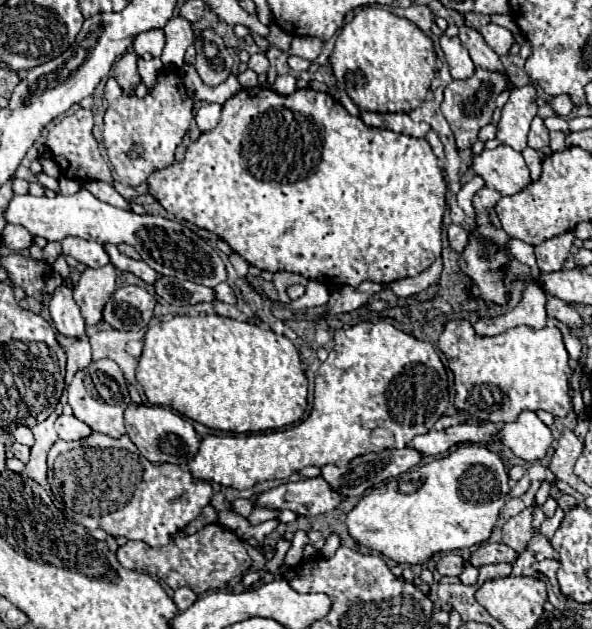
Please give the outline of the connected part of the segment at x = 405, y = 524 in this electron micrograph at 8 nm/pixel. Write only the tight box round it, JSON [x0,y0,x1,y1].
[347,445,511,565]

